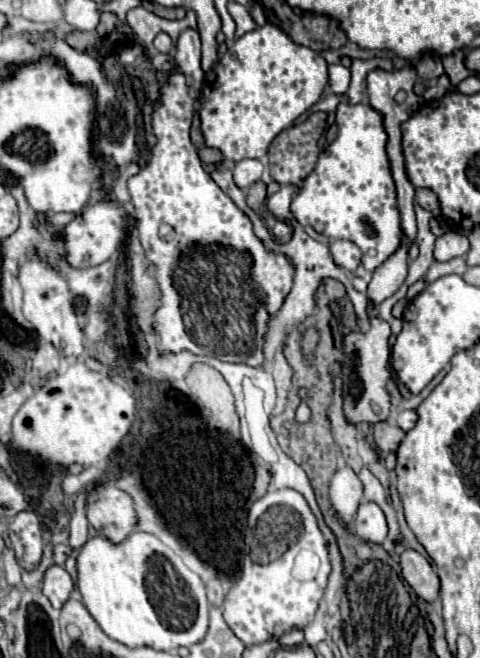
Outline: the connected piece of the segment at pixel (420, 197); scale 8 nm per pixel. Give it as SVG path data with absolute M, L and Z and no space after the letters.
M415 189L415 201L431 213L439 213L439 201L431 189Z

